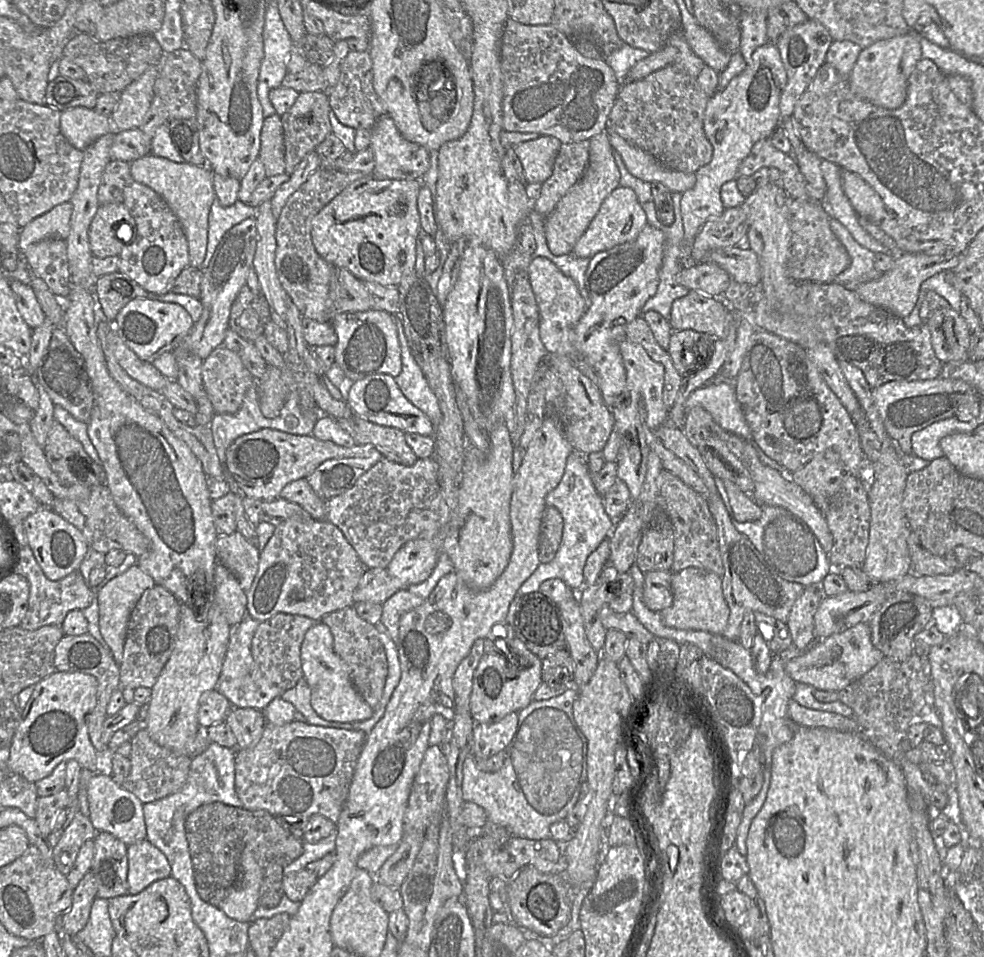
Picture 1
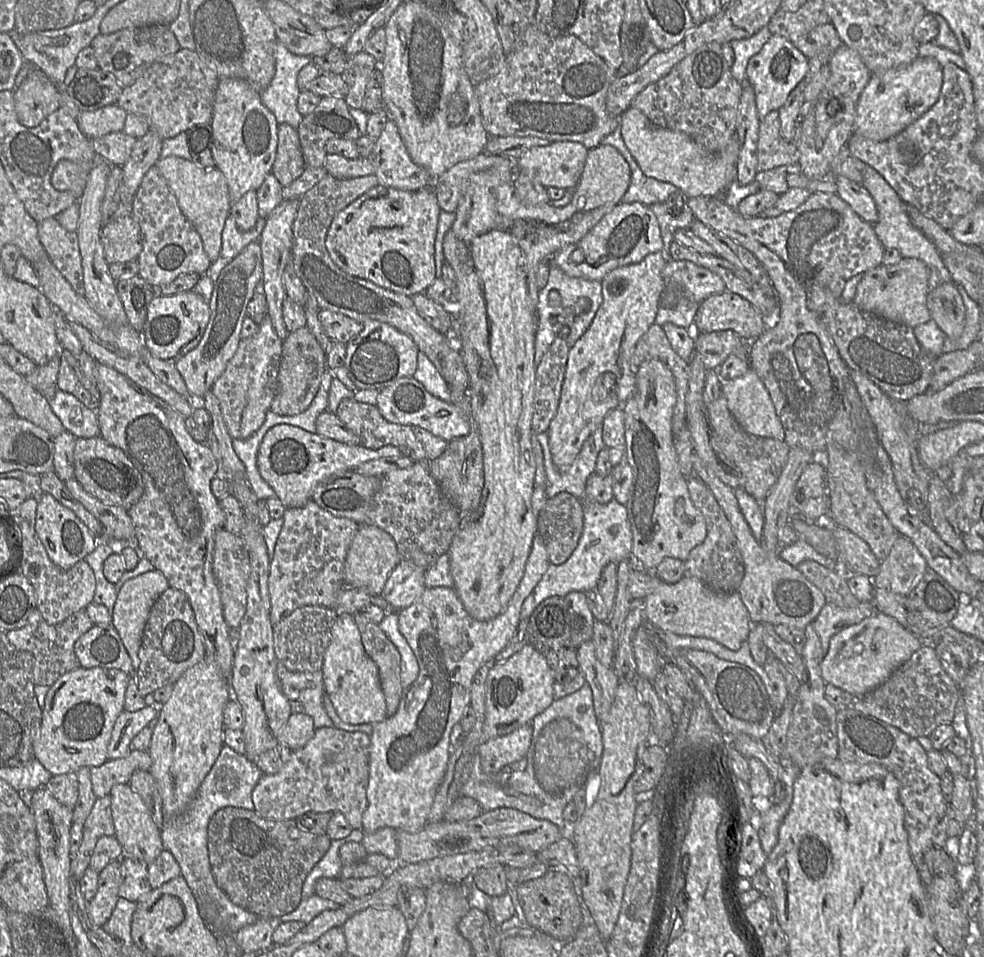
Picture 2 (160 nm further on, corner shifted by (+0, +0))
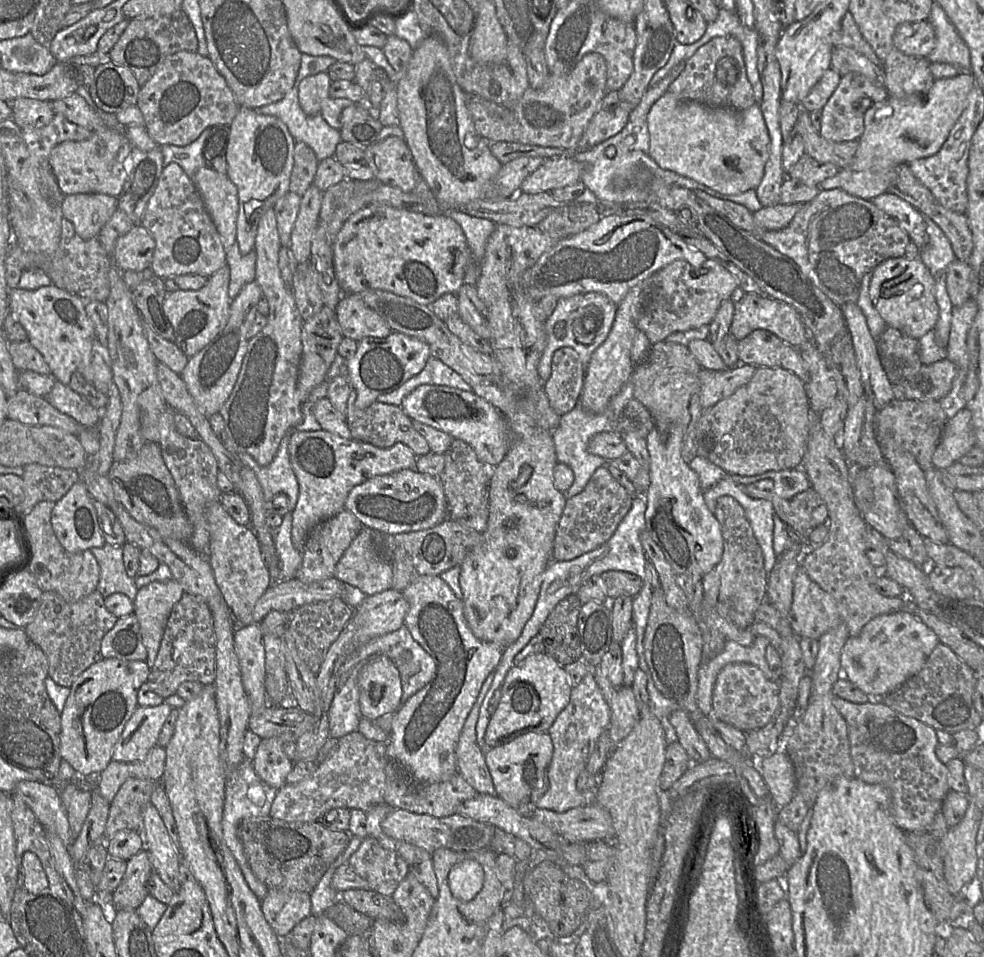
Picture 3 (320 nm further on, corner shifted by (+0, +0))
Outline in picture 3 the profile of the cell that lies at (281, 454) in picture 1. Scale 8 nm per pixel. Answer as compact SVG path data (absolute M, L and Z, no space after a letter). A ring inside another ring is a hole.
M326 430L297 431L289 435L288 453L292 469L299 483L299 497L291 511L293 546L302 552L310 531L320 522L345 509L349 492L366 480L404 469L414 469L417 456L404 443L389 448L345 439Z

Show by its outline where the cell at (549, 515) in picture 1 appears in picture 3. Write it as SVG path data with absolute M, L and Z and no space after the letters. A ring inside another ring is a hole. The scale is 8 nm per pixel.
M606 464L599 467L584 490L567 499L556 527L551 559L570 561L606 543L614 535L619 524L630 511L632 503L633 496L611 475Z

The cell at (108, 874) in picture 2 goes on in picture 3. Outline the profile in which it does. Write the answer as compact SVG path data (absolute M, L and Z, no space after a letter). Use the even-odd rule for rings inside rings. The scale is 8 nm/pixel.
M142 850L127 860L125 874L119 886L111 893L111 904L116 911L137 909L149 895L147 882L152 873L147 851Z

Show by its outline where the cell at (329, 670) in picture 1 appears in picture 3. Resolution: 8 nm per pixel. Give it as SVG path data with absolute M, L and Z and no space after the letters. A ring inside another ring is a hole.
M385 655L373 656L359 677L360 710L363 718L375 720L395 713L401 706L403 684L395 663Z

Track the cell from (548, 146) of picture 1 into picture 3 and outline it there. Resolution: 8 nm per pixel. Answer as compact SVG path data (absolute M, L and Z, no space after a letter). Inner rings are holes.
M573 155L546 158L541 166L528 175L520 185L520 192L536 194L551 192L555 188L572 185L581 180L582 165L576 161Z

